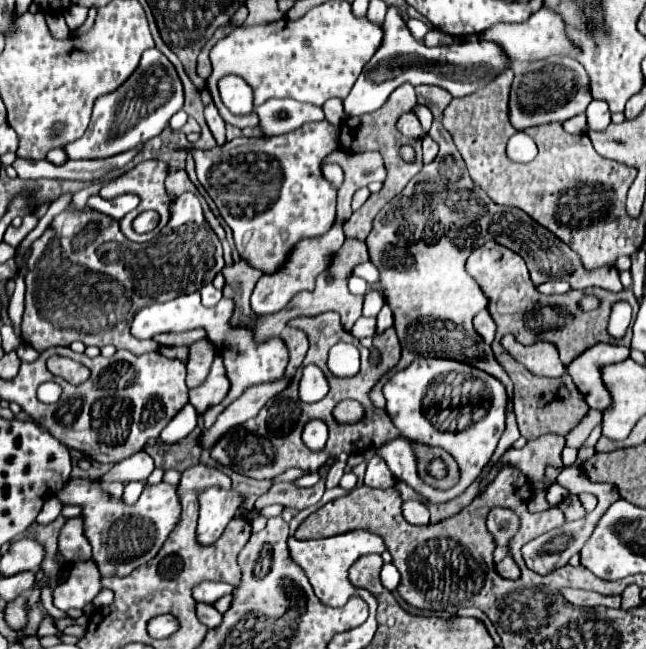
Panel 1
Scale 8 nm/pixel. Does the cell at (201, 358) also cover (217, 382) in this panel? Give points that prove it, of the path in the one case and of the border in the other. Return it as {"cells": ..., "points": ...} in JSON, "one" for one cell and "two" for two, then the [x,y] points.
{"cells":"two","points":[[188,389],[196,388],[205,382],[211,371],[216,353]]}

